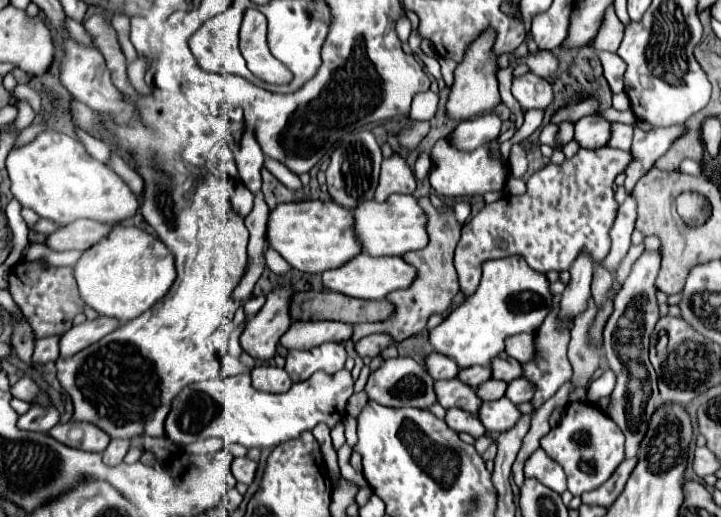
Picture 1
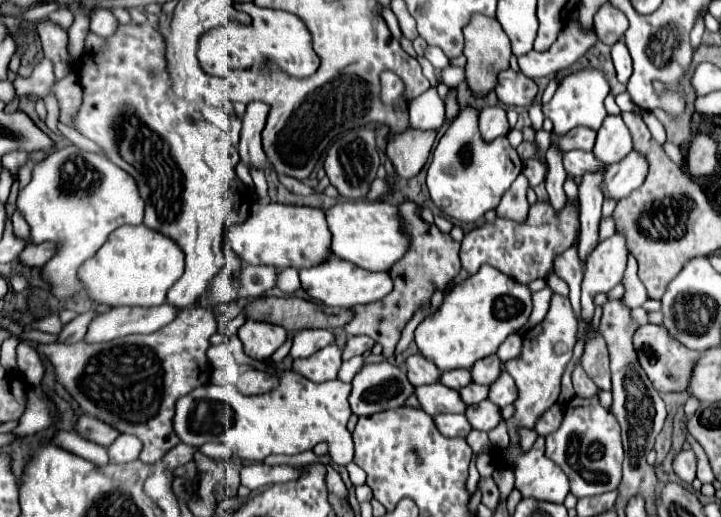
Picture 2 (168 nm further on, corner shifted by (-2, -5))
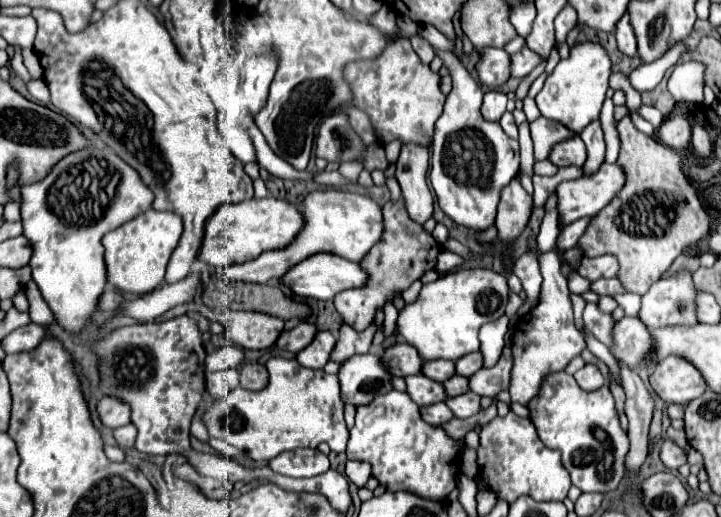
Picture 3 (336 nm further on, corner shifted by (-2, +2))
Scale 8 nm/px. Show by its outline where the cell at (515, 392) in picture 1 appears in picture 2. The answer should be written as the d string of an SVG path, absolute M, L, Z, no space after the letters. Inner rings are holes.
M503 369L499 379L495 379L495 383L489 385L489 395L491 403L495 403L497 407L505 407L505 405L511 405L515 399L517 399L517 387L515 387L515 381L511 379L511 375Z

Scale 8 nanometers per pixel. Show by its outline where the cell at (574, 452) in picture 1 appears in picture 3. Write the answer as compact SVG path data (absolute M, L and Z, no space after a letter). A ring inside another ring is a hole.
M565 372L551 374L539 396L531 402L531 422L537 424L539 438L551 450L561 452L563 466L571 474L571 482L581 492L611 492L625 474L625 454L629 448L627 434L619 426L615 402L607 386L587 392L581 390L573 376Z

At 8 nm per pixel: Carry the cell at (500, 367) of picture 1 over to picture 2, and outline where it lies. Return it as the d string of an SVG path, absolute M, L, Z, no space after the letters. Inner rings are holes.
M489 355L487 359L479 359L479 363L475 363L475 367L471 367L471 379L473 383L479 385L491 385L501 371L501 361L497 355Z

